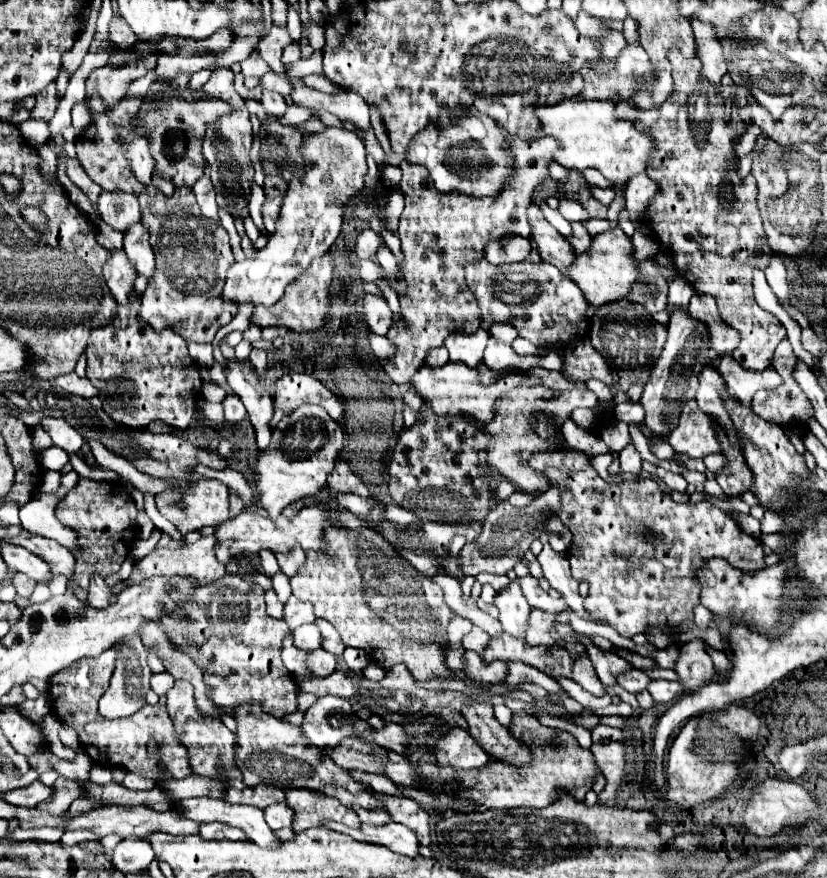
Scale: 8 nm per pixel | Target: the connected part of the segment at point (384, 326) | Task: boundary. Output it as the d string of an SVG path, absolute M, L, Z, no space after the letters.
M366 294L364 296L364 312L362 312L362 320L370 326L370 330L374 334L386 334L394 320L392 320L392 312L388 308L386 302L376 302L374 306L370 306L370 300L380 300L378 296L372 296L372 294Z

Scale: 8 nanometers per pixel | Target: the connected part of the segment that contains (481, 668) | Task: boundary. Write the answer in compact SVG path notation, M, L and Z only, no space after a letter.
M474 651L466 652L468 660L468 678L478 686L492 686L506 678L506 664L504 662L492 662L486 664L482 657Z

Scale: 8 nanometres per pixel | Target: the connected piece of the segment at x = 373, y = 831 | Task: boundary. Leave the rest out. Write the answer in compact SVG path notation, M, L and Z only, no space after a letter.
M390 822L386 826L368 826L368 824L364 824L360 830L346 828L346 826L340 824L340 830L350 834L356 840L386 846L392 852L402 854L402 856L410 856L410 858L420 856L416 832L408 826L404 826L404 824L398 824L398 822Z

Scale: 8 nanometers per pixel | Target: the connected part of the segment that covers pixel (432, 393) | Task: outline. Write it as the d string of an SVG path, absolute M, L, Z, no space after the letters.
M448 362L442 368L422 366L414 374L410 384L420 392L420 396L424 400L428 400L432 404L432 408L438 416L472 416L478 422L488 424L494 418L494 404L498 402L500 394L511 388L524 385L524 379L525 377L521 374L508 374L502 375L490 386L482 386L478 368L466 368L464 362Z

